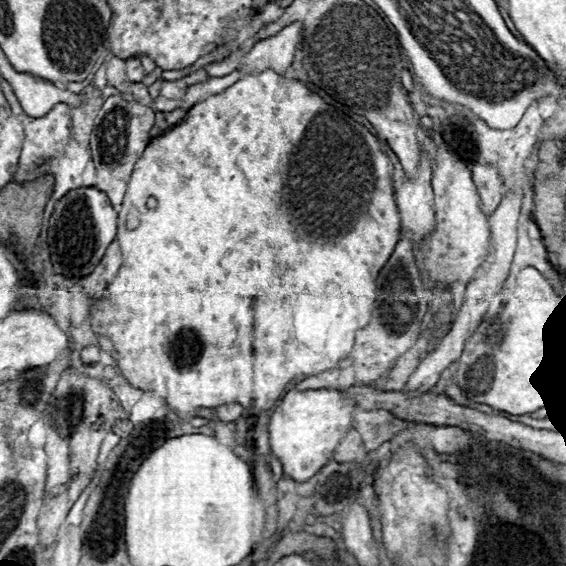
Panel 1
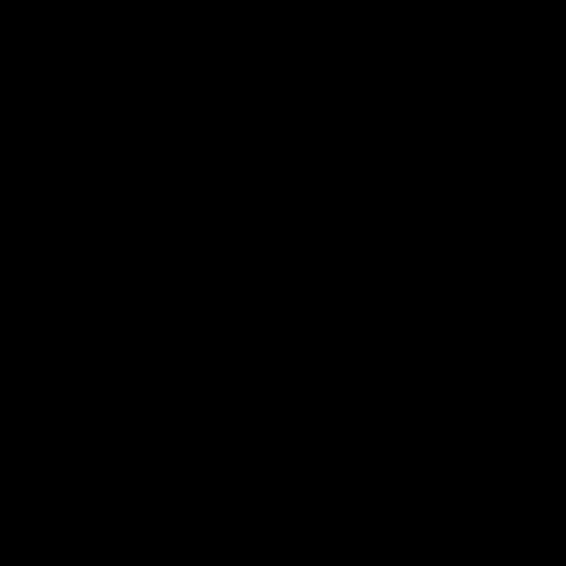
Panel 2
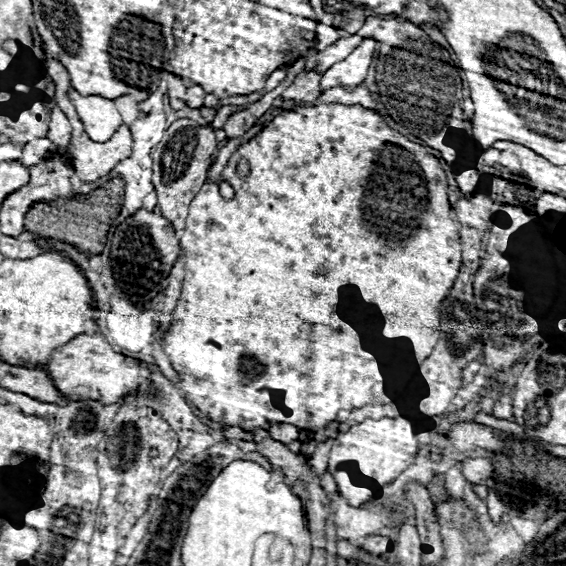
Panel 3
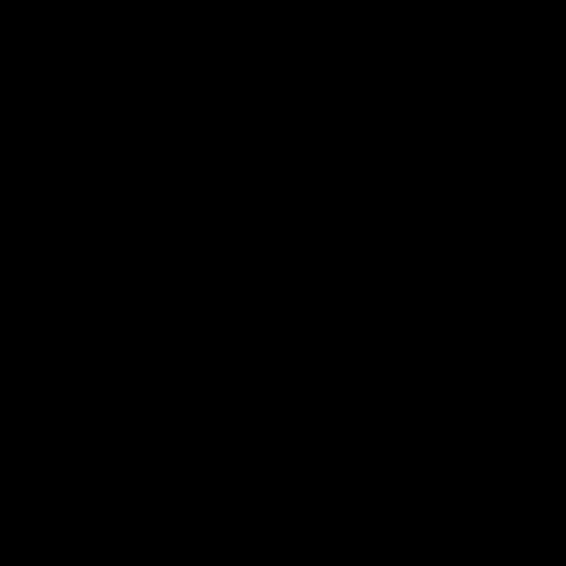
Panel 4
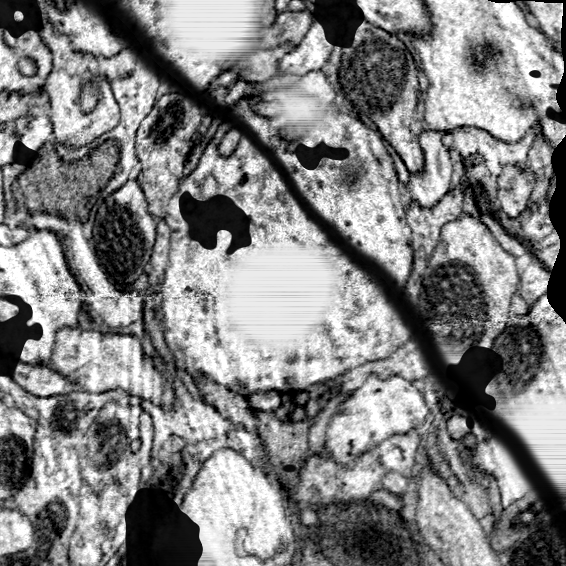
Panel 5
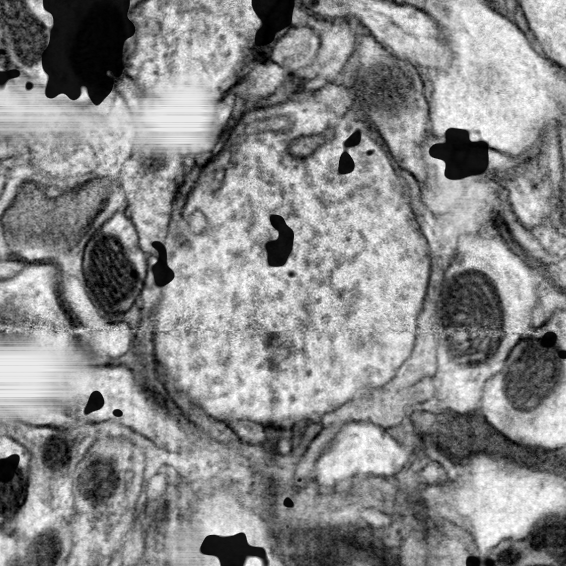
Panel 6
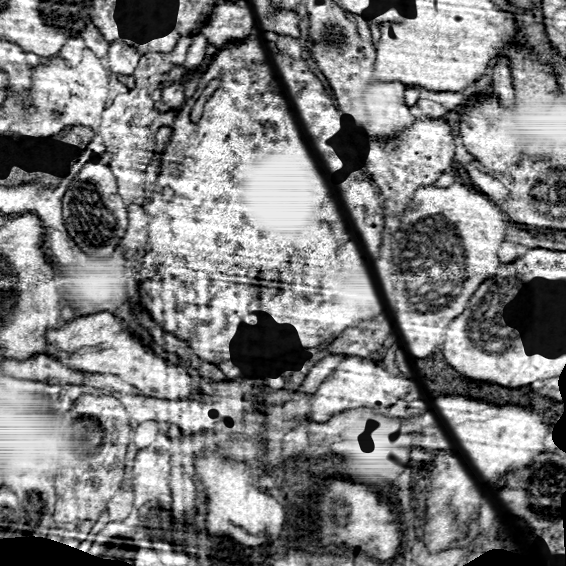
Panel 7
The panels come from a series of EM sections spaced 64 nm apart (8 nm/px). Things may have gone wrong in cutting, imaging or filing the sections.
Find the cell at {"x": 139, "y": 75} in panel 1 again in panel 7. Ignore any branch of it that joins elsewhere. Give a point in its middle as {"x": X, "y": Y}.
{"x": 122, "y": 58}

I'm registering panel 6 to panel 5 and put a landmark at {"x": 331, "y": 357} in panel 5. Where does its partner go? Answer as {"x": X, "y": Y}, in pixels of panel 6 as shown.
{"x": 311, "y": 400}

